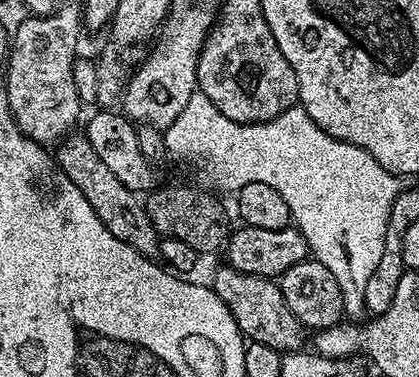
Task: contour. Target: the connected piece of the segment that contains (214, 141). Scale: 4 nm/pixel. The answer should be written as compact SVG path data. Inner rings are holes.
M198 89L191 97L191 101L187 101L187 105L183 108L183 113L179 113L179 117L175 117L175 121L170 127L164 128L165 133L165 150L170 156L173 155L177 159L186 159L187 162L193 163L198 159L201 167L205 170L205 175L214 183L214 188L222 187L229 193L236 193L239 189L243 189L243 185L251 185L255 181L263 181L263 185L271 185L271 189L276 189L283 197L283 201L287 201L287 209L289 210L290 220L295 224L297 230L303 233L303 237L309 246L309 253L318 263L327 265L327 269L331 269L331 277L335 277L335 281L339 281L339 289L343 289L345 294L346 308L360 308L363 304L363 289L367 289L367 281L371 278L371 273L375 273L375 265L379 265L379 257L383 257L383 241L387 233L387 221L391 213L391 205L395 201L395 197L403 189L403 183L396 175L392 175L387 169L383 169L383 165L379 165L379 161L375 161L375 157L371 157L371 153L367 153L363 149L359 149L359 145L351 145L347 141L339 141L335 137L331 137L327 133L323 133L323 129L319 129L319 125L315 125L315 121L311 121L311 117L302 107L295 106L287 109L279 117L275 117L271 121L263 121L262 123L240 123L239 121L231 121L231 117L223 117L223 113L219 113L219 109L215 109L215 105L211 101L211 97L207 97Z

